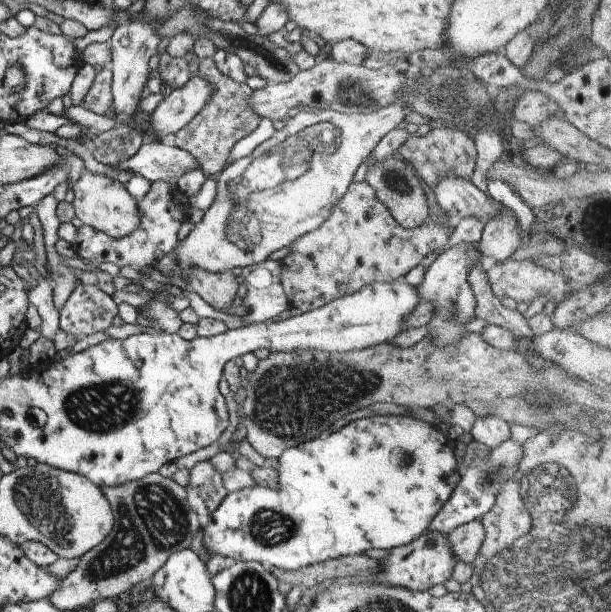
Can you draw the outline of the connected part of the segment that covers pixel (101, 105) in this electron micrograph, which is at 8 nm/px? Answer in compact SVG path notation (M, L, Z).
M103 69L99 74L95 76L95 81L89 92L85 94L83 98L82 106L89 108L91 112L102 116L109 116L109 118L115 118L116 121L121 121L122 118L118 117L113 110L113 93L112 88L112 70Z

